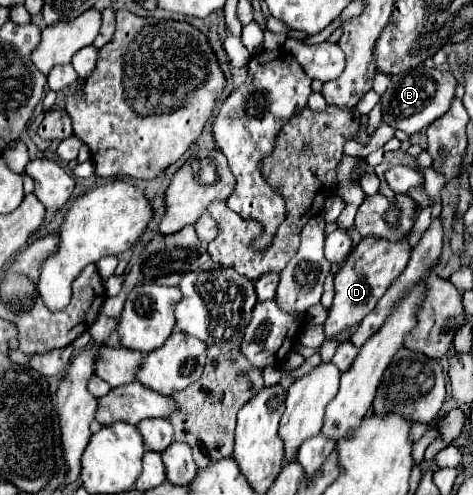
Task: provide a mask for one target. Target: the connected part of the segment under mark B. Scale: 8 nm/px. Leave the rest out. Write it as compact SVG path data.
M418 65L410 71L392 75L388 89L380 95L382 123L400 129L406 135L414 135L450 109L450 103L454 99L454 89L456 89L454 75L448 71L440 71L436 67Z

